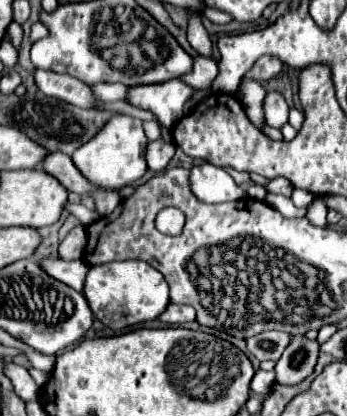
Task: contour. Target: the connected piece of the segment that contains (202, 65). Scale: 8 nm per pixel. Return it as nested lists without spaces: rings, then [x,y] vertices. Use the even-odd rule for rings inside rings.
[[[194,57],[194,69],[182,77],[182,81],[186,81],[188,85],[192,85],[194,89],[208,89],[212,87],[214,79],[218,77],[218,61],[210,59],[210,57]]]

